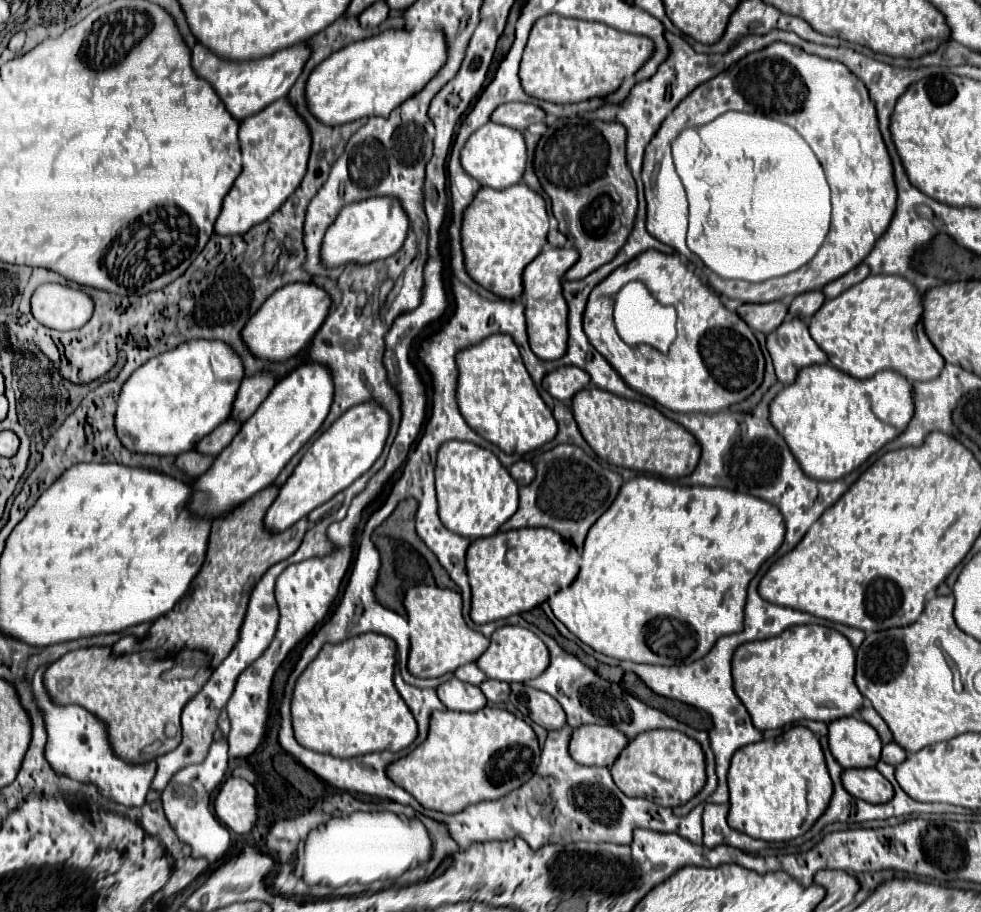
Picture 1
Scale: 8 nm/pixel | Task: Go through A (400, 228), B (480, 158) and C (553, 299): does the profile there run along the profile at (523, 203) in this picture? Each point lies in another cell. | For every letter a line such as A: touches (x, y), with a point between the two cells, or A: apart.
A: apart
B: touches (502, 189)
C: touches (528, 265)

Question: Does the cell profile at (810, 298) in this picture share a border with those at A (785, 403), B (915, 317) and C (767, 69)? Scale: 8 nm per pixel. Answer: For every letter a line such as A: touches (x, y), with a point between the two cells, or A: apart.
A: apart
B: touches (816, 311)
C: touches (805, 292)

